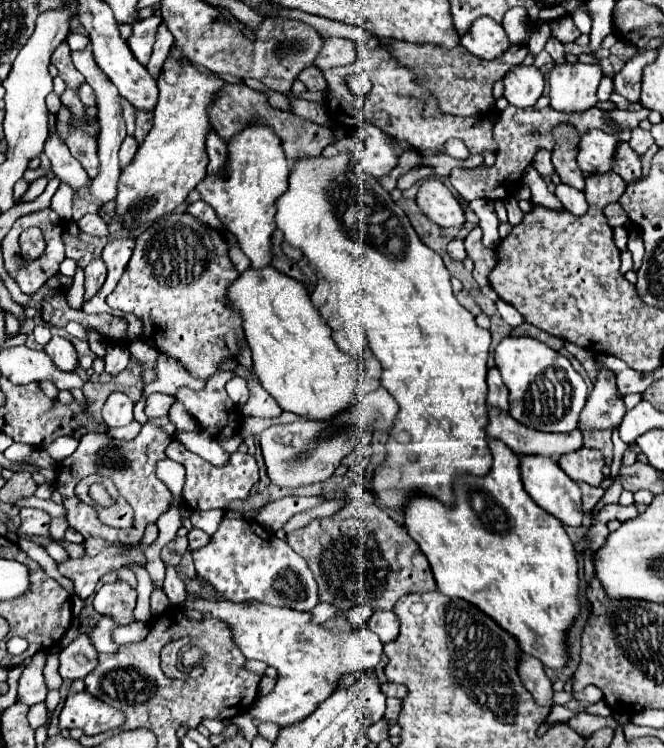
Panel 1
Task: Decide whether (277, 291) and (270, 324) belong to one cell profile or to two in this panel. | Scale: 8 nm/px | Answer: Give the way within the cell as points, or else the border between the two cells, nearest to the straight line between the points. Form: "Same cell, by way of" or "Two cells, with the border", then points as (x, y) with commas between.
Same cell, by way of (266, 304)

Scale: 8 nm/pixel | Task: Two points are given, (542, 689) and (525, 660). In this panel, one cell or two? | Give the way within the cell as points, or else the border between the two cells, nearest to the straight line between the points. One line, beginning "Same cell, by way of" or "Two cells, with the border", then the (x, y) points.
Same cell, by way of (538, 674)

